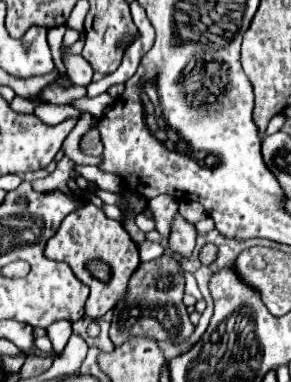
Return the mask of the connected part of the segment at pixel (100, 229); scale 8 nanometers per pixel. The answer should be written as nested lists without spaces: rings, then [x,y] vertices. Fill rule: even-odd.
[[[90,203],[84,205],[84,207],[78,207],[76,211],[72,211],[72,213],[66,215],[66,219],[62,221],[60,229],[56,231],[56,235],[46,243],[44,255],[48,259],[52,259],[52,261],[64,261],[64,263],[68,263],[70,269],[74,271],[76,279],[80,279],[84,285],[90,287],[90,297],[86,301],[86,315],[92,317],[92,319],[100,319],[120,299],[124,299],[128,279],[136,271],[136,267],[140,265],[138,247],[128,237],[128,233],[122,227],[122,223],[118,223],[116,219],[106,217],[100,207],[90,205]],[[90,259],[106,261],[112,267],[112,279],[110,279],[110,283],[100,283],[98,279],[94,279],[86,271],[86,263]]]

